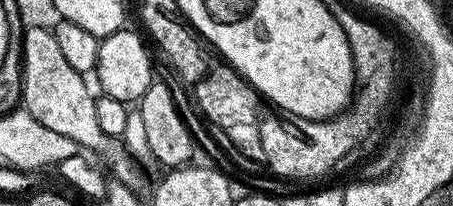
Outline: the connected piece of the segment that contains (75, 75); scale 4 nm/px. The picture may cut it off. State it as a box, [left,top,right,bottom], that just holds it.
[21,29,137,188]

